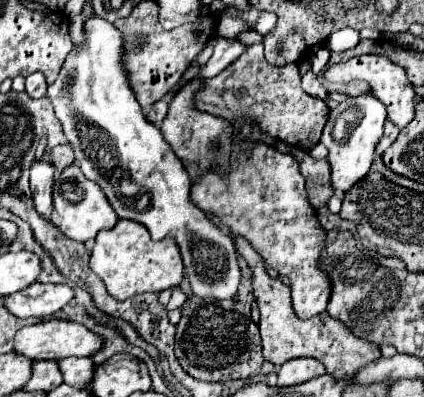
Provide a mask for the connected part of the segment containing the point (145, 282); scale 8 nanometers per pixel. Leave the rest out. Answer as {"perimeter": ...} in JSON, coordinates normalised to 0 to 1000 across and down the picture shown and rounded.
{"perimeter":[[[281,557],[262,582],[233,582],[215,632],[215,678],[238,698],[262,748],[295,758],[328,738],[380,738],[427,713],[432,657],[413,602],[356,607],[351,582],[318,557]]]}

